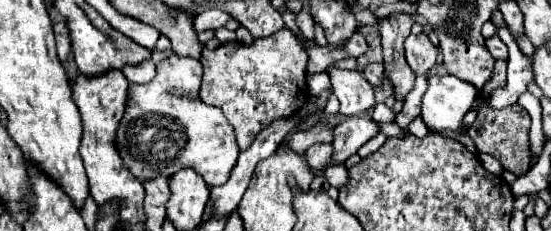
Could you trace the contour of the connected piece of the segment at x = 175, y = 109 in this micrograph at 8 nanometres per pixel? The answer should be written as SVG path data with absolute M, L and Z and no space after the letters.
M173 54L167 60L157 64L157 76L151 82L131 84L127 112L117 128L117 148L125 166L131 170L131 174L137 180L145 182L159 174L171 176L177 170L189 168L189 166L197 166L197 174L209 176L209 186L221 186L225 184L225 180L229 180L229 172L233 170L233 164L237 162L237 156L239 156L235 132L221 110L201 102L199 98L201 76L203 76L203 68L199 60Z

